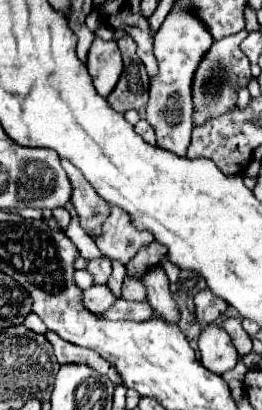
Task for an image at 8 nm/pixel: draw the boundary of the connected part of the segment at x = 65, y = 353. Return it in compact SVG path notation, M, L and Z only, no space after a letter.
M48 332L46 338L52 342L54 346L54 356L60 364L86 364L86 366L92 366L94 370L100 370L104 372L104 376L108 376L116 386L118 384L124 384L120 374L116 372L116 368L106 362L100 354L96 354L94 350L88 350L88 348L80 348L80 346L74 346L66 340L62 340L58 334L54 332Z

